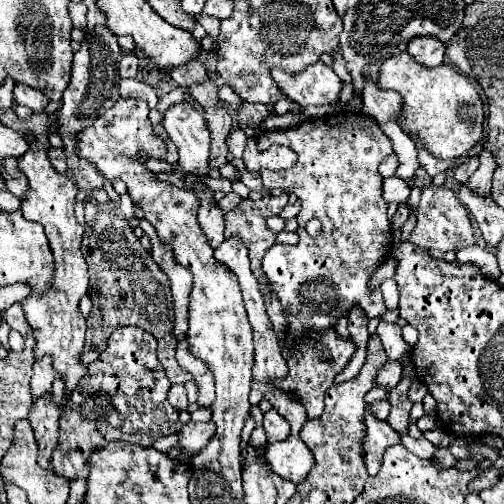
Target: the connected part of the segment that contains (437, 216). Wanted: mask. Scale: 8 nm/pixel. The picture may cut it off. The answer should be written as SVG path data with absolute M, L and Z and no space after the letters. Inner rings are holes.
M428 185L422 189L420 203L416 209L416 227L410 233L410 243L420 245L420 249L430 251L438 249L442 253L446 251L460 251L464 247L474 245L474 231L472 231L472 221L466 211L466 207L460 203L458 207L458 197L452 189L448 187L438 187L438 185Z

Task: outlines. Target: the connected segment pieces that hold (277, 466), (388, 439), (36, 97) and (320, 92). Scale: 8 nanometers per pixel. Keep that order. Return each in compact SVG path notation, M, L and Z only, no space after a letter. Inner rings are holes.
M294 435L280 443L268 443L266 459L276 475L292 481L294 485L302 483L314 467L314 455L304 445L304 441Z
M368 405L364 411L364 425L366 435L362 439L362 455L368 473L376 475L376 471L380 469L380 457L384 455L384 449L400 443L400 435L386 421L374 417Z
M22 83L16 85L16 89L14 89L14 99L16 99L20 105L26 105L26 107L32 109L32 111L42 111L42 109L50 103L50 99L48 99L42 91L32 89L32 87L28 87L28 85L22 85Z
M322 61L308 65L300 73L286 73L280 67L272 67L270 75L278 89L302 107L330 105L338 101L342 81L332 67L324 65Z

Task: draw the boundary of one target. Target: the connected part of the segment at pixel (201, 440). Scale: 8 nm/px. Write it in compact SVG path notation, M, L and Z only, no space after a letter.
M190 421L178 433L178 447L188 451L190 455L196 455L214 437L214 433L216 433L216 425L212 421L208 421L208 423Z

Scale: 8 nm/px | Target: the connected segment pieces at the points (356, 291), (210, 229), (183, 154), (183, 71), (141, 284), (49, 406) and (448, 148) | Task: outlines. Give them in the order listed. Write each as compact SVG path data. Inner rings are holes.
M342 111L336 115L324 115L316 119L302 121L298 129L284 131L268 131L258 137L258 149L266 151L270 145L288 145L296 151L298 161L292 169L286 171L260 171L262 185L272 189L282 189L294 193L302 201L300 215L296 217L300 223L298 235L300 243L296 247L276 243L262 261L262 271L270 279L272 289L276 291L280 303L284 305L284 313L288 313L290 333L304 335L304 329L330 329L336 321L348 313L354 305L360 305L368 319L380 317L386 311L380 289L370 293L368 281L370 275L388 259L388 249L392 249L392 229L386 217L386 201L382 199L382 175L378 173L378 165L394 153L390 139L382 133L376 121L370 117ZM318 217L322 223L322 233L312 237L306 233L306 223Z
M196 181L194 193L200 199L200 209L198 209L198 225L202 233L208 237L208 245L216 249L224 241L224 213L218 209L214 201L214 191L208 189L204 183Z
M182 101L168 107L162 119L164 129L178 147L178 163L186 173L208 171L208 141L210 133L204 115L192 103Z
M192 59L192 61L184 63L184 65L172 67L172 69L170 69L170 77L172 77L180 87L188 89L190 85L204 81L204 77L208 77L208 73L206 73L204 65L202 65L198 59Z
M100 209L94 217L94 223L86 223L82 255L88 263L88 297L92 299L82 361L86 365L96 361L98 355L106 349L108 337L116 327L134 325L158 339L158 361L166 369L166 377L172 383L182 385L186 381L194 381L192 375L182 369L174 357L178 339L174 337L174 301L170 293L170 281L166 273L156 265L152 255L140 245L128 221L116 211Z
M50 393L48 397L42 397L32 405L28 415L28 423L32 425L32 431L40 449L38 463L44 469L48 469L52 451L58 445L58 419L60 419L60 409Z
M408 53L388 57L380 67L376 85L384 91L396 91L402 95L402 111L398 125L416 143L422 145L436 159L454 159L466 155L482 139L484 107L474 85L458 73L454 67L438 65L436 69L424 69L416 65Z

